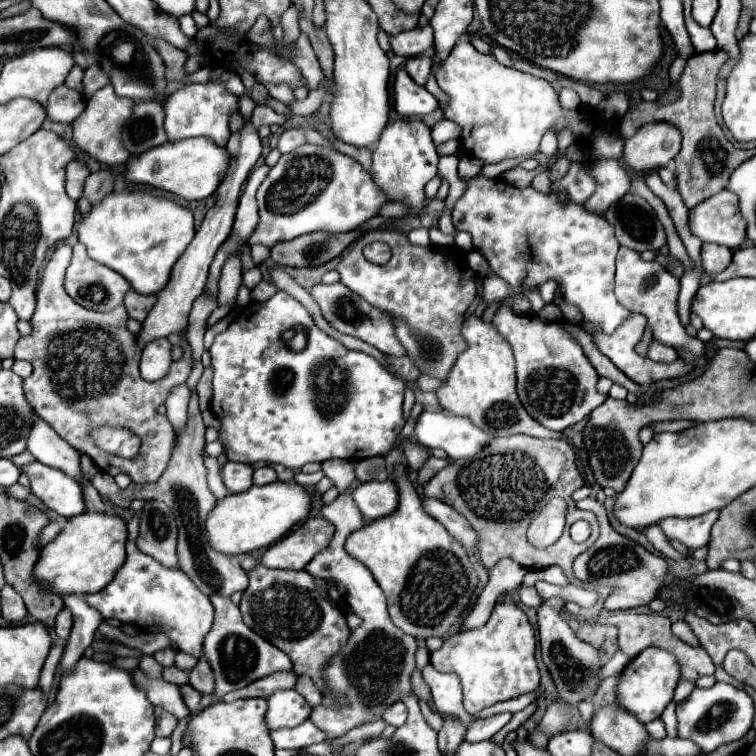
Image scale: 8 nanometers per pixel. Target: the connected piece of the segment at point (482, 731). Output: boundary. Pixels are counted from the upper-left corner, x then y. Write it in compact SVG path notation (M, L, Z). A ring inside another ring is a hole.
M504 712L504 714L496 714L492 718L486 718L486 720L476 720L476 722L472 722L468 726L464 740L466 742L484 742L484 740L490 740L510 718L512 718L512 714Z

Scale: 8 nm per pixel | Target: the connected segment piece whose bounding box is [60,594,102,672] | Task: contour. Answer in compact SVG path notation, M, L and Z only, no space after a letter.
M78 594L62 596L62 600L64 600L66 608L72 612L72 618L74 618L74 626L72 626L70 638L66 642L64 656L60 660L60 670L68 672L72 668L72 664L76 664L82 658L84 650L94 642L94 632L98 630L102 616L100 616L98 610L90 608L86 604L86 600Z

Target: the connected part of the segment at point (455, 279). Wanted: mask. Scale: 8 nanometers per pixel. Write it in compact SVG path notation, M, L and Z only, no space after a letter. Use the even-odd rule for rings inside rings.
M376 228L356 240L336 266L340 282L362 296L368 304L388 314L396 328L396 338L422 374L446 382L458 354L466 350L466 340L460 334L464 314L476 296L476 272L468 266L466 254L456 248L440 248L434 244L414 246L404 232L392 228ZM370 242L386 242L392 248L392 258L384 266L368 262L362 254Z

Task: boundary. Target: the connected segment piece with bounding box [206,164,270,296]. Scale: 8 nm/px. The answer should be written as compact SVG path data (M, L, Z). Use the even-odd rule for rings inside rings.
M262 164L258 166L248 182L246 188L240 196L240 204L238 204L238 212L236 212L236 220L234 220L234 234L220 246L220 250L216 252L214 264L210 266L210 276L208 276L208 284L206 284L206 292L212 296L218 296L218 272L222 270L222 264L226 262L226 256L238 254L238 248L242 244L246 244L250 232L254 232L256 224L258 224L258 210L256 210L256 190L258 186L264 182L264 178L268 176L270 166Z

